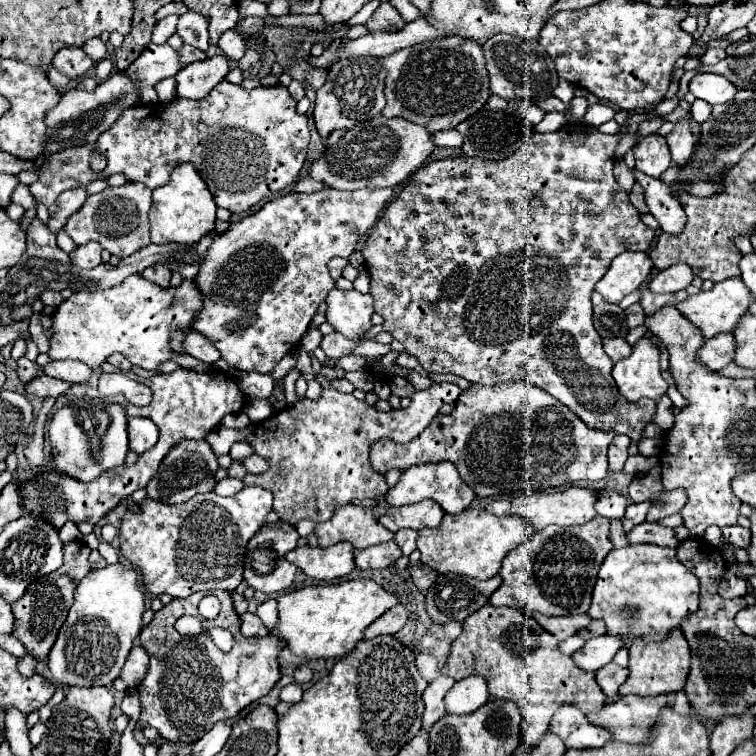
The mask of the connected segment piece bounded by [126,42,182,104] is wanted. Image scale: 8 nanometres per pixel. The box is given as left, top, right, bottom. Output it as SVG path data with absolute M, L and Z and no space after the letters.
M150 42L146 46L146 50L140 54L140 58L136 62L132 62L132 66L126 72L134 74L132 78L136 78L136 82L140 82L142 102L156 104L158 96L154 92L154 84L168 76L174 76L180 70L182 70L180 54L172 46L168 46L168 44L158 46L154 42Z

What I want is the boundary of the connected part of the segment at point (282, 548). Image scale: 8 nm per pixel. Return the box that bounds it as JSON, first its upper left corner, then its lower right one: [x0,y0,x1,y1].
[244,522,298,594]

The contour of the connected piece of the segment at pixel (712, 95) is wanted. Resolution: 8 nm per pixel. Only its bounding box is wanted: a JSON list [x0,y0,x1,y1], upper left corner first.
[690,74,738,104]

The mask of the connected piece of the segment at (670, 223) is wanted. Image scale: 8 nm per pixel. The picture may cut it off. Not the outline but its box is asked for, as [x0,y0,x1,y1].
[632,168,686,234]

